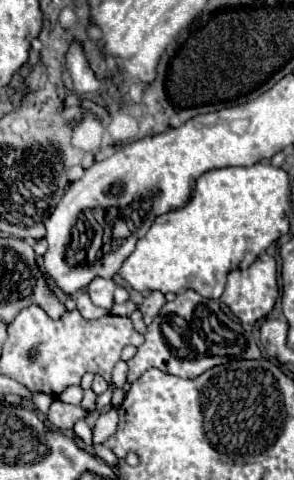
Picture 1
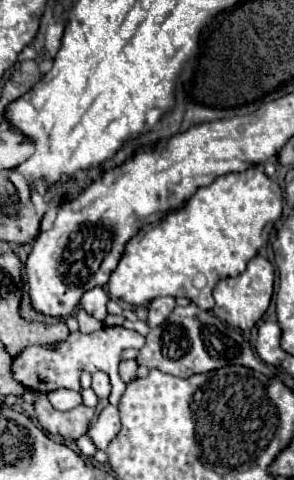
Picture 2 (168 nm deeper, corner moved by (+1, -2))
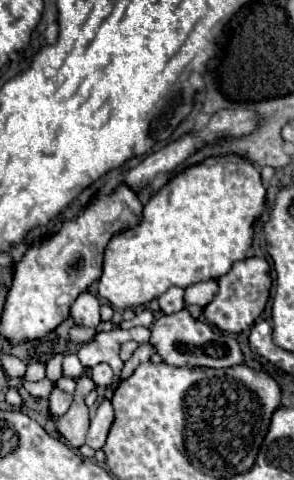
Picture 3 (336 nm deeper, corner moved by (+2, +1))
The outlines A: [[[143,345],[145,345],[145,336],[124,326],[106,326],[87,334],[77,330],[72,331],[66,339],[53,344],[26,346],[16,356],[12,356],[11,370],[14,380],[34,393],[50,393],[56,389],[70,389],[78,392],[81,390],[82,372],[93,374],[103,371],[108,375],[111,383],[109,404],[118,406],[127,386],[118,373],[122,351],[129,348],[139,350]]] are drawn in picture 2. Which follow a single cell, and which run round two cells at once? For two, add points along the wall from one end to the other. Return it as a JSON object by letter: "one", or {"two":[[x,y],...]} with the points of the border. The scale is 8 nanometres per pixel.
{"A":"one"}

